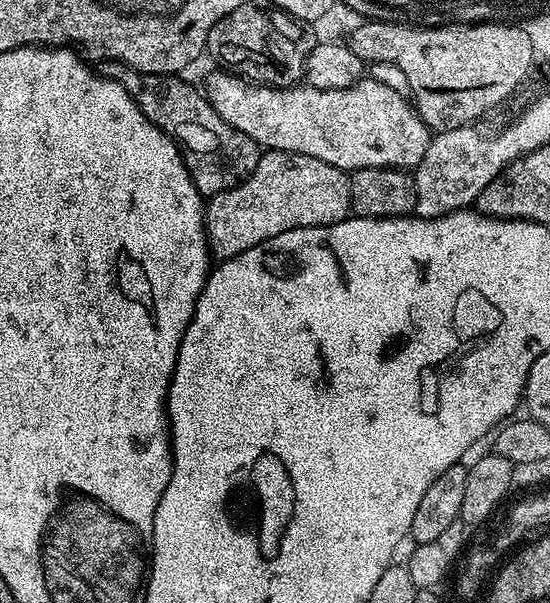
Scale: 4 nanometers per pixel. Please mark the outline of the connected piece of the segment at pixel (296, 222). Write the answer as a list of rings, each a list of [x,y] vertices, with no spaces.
[[[276,149],[264,152],[259,158],[257,167],[249,179],[245,179],[237,187],[229,191],[221,191],[206,202],[207,243],[219,261],[228,261],[249,247],[265,244],[273,235],[281,235],[281,231],[293,231],[301,227],[314,225],[332,225],[345,220],[351,213],[351,196],[349,187],[351,178],[346,172],[329,163],[321,163],[321,159],[313,159],[313,155],[301,155]]]

